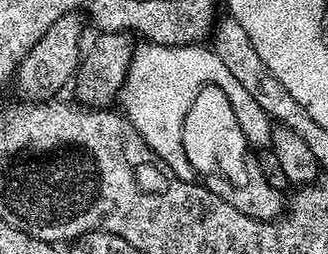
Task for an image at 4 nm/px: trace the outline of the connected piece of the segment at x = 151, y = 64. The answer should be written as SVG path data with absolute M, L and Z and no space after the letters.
M143 43L143 46L138 46L131 66L128 67L127 78L124 79L117 101L118 104L123 104L123 116L135 124L141 139L145 139L148 147L155 150L159 157L167 158L174 173L182 174L185 169L179 156L183 152L182 129L186 113L192 107L194 97L207 85L216 85L229 91L231 100L237 103L248 146L267 147L271 144L272 119L265 111L261 111L261 107L257 107L257 99L253 99L253 95L249 95L249 91L245 91L245 87L237 83L236 77L225 68L225 63L221 63L214 49Z

